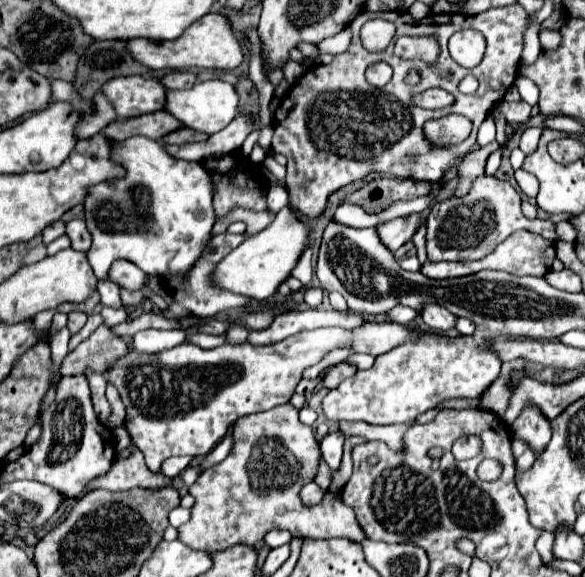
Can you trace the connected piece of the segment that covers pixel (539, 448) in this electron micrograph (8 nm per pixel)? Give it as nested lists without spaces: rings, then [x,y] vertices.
[[[526,405],[524,413],[510,425],[512,437],[524,439],[536,453],[542,453],[550,441],[550,421],[536,409],[536,405]]]

